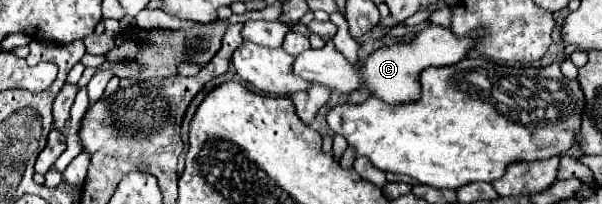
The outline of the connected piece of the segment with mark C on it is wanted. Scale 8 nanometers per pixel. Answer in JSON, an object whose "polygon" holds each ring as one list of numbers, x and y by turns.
{"polygon":[[430,23,428,27,418,31,412,41,380,47,372,55,368,55,366,61,358,63,350,63,332,43,326,43,320,49,308,49,296,57,294,75,310,83,322,83,332,91,340,91,344,95,350,95,360,87,366,87,372,97,378,97,388,105,402,105,402,103,414,103,422,97,420,73,424,69,448,67,460,63,462,59,466,59,470,51,472,51,470,39,458,39,458,35,450,31,450,27,440,27]]}

